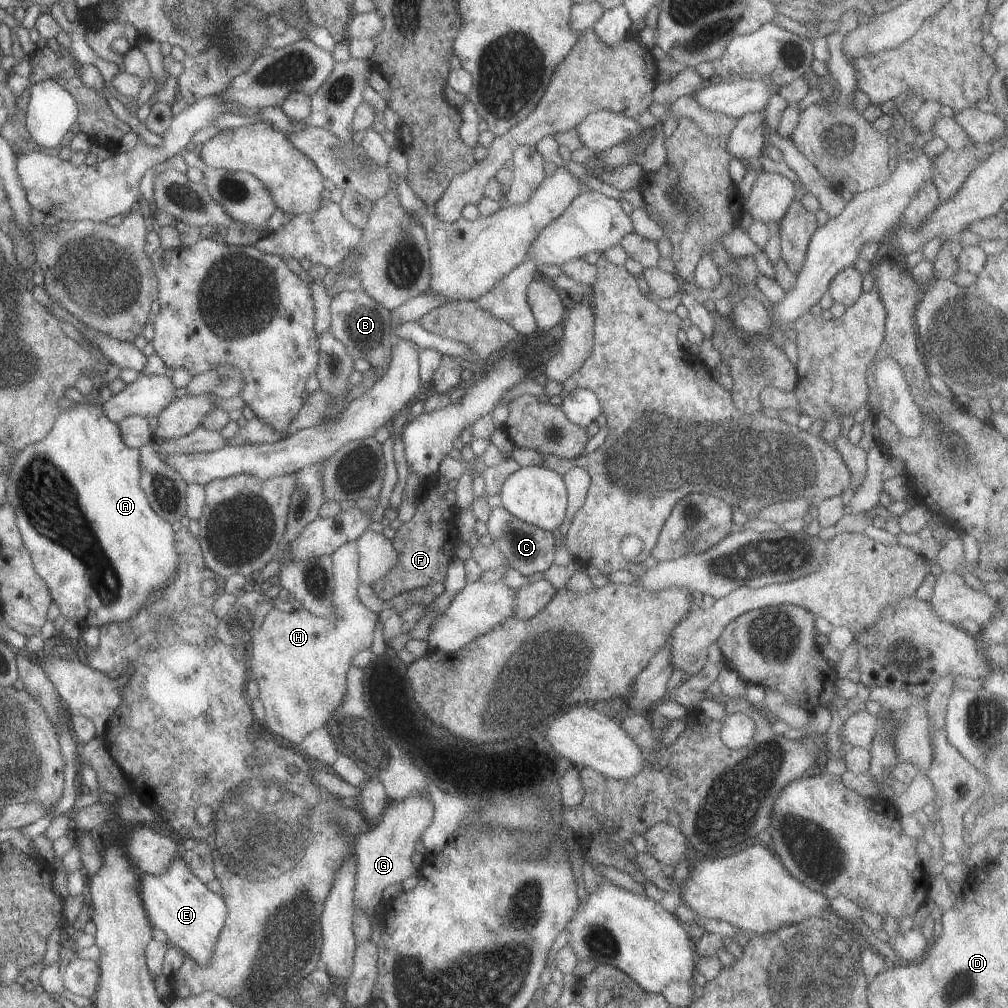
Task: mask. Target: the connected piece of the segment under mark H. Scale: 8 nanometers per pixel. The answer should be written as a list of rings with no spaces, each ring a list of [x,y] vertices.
[[[349,541],[348,543],[342,544],[333,554],[330,554],[330,559],[332,562],[332,578],[333,578],[333,592],[331,595],[331,608],[333,612],[329,616],[313,616],[309,612],[305,612],[303,608],[292,610],[291,612],[280,611],[277,608],[272,607],[269,612],[265,614],[261,624],[259,625],[259,630],[253,634],[253,638],[248,642],[247,646],[243,648],[247,657],[248,676],[255,678],[256,685],[258,686],[257,698],[261,700],[264,710],[264,722],[263,724],[273,732],[276,736],[280,736],[284,743],[291,742],[291,744],[299,744],[303,740],[304,736],[307,736],[312,730],[316,728],[323,727],[329,716],[333,714],[335,708],[341,707],[343,704],[343,698],[345,698],[345,674],[350,668],[351,658],[353,655],[361,652],[372,643],[373,630],[377,626],[377,614],[367,609],[355,596],[355,589],[357,588],[357,564],[358,556],[356,552],[356,544],[354,541]]]

